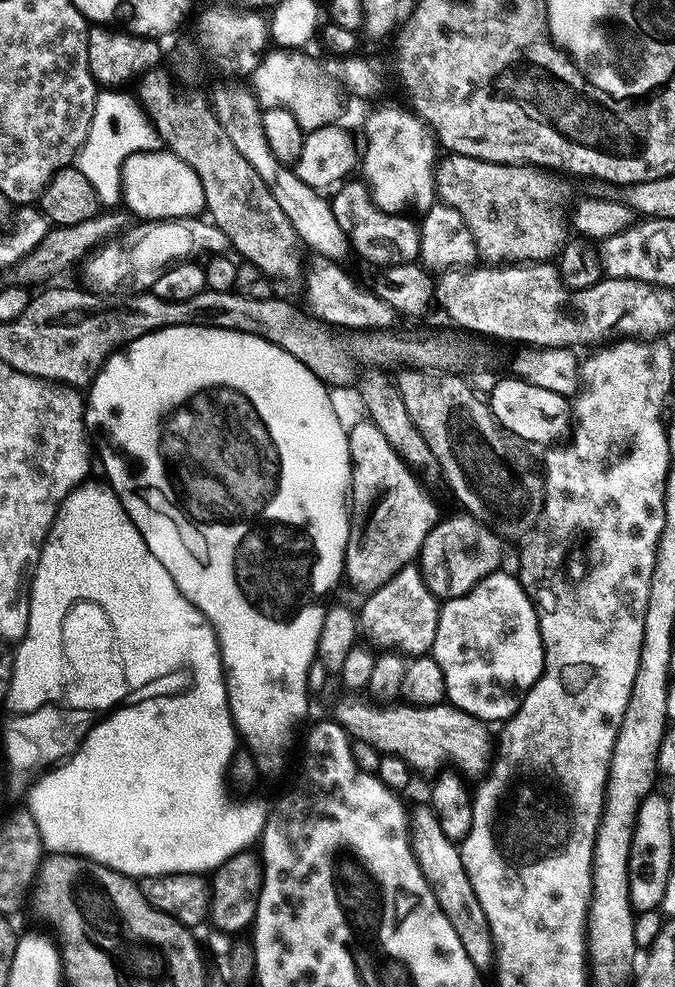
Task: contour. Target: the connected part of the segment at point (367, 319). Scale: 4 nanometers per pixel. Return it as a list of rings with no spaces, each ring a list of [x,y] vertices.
[[[316,256],[308,268],[308,277],[304,280],[304,296],[308,299],[307,311],[319,320],[325,320],[330,325],[341,326],[346,330],[388,330],[398,320],[395,310],[373,291],[367,292],[360,284],[355,284],[341,265],[324,256]]]

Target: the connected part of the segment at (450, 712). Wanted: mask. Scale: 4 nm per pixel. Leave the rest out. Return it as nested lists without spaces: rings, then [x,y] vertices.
[[[407,702],[395,706],[367,703],[344,704],[334,713],[335,719],[352,740],[370,742],[370,746],[377,748],[381,754],[402,758],[417,773],[435,773],[440,770],[435,768],[440,768],[443,764],[453,764],[452,768],[465,777],[480,778],[489,771],[494,760],[494,736],[492,740],[488,733],[489,725],[477,716],[453,708],[447,702],[429,708],[417,708]]]

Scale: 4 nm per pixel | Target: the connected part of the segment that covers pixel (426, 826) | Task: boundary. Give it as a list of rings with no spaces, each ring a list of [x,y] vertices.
[[[431,807],[411,809],[410,843],[412,853],[450,926],[454,926],[454,934],[462,942],[462,950],[466,950],[466,958],[474,962],[481,970],[491,969],[494,964],[492,935],[486,922],[486,914],[482,914],[482,906],[478,902],[478,894],[474,894],[474,886],[470,886],[470,878],[466,874],[466,866],[462,866],[459,847],[446,834],[442,834],[442,826],[438,826],[438,818]]]

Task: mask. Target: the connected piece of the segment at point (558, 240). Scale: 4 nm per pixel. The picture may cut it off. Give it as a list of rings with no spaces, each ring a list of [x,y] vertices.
[[[455,154],[445,157],[434,168],[439,203],[455,210],[464,220],[476,243],[477,257],[485,265],[543,264],[559,257],[570,239],[570,216],[564,213],[568,208],[568,188],[559,180],[559,175],[530,164],[495,164],[489,160]]]

